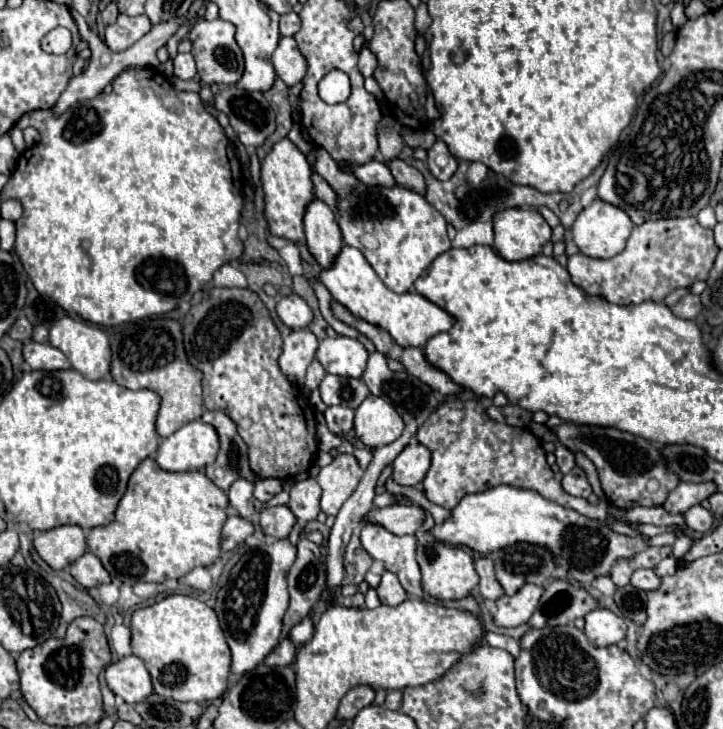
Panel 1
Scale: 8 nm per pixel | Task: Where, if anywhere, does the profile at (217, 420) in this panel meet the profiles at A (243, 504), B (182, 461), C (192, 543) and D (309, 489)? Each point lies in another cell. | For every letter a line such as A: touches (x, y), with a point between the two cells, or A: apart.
A: touches (240, 476)
B: touches (219, 442)
C: touches (213, 482)
D: apart

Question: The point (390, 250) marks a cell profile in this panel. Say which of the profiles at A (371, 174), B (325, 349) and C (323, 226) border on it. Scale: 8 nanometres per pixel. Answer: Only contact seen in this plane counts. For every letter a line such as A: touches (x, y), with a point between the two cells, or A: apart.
A: touches (378, 185)
B: apart
C: touches (339, 228)

